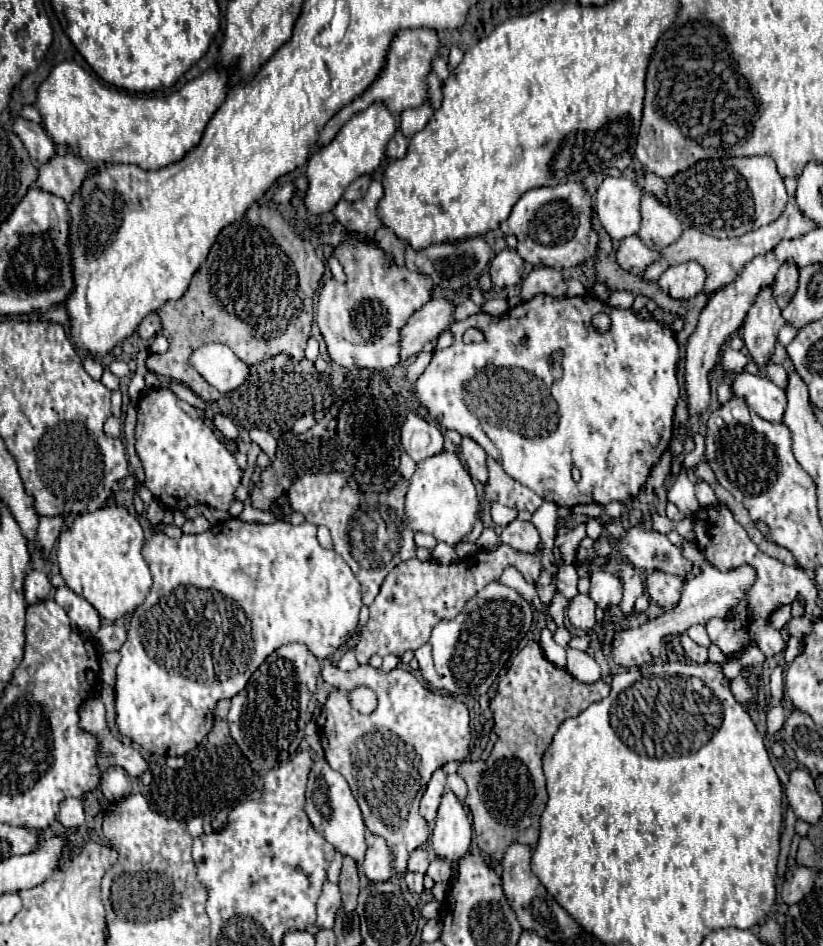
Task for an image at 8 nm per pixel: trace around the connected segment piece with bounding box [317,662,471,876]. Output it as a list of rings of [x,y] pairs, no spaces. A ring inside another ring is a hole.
[[[325,662],[323,666],[323,680],[335,690],[329,694],[327,702],[323,704],[321,716],[317,720],[321,728],[321,744],[325,750],[327,762],[345,776],[349,782],[353,796],[363,812],[365,826],[371,834],[381,836],[393,858],[393,872],[397,876],[405,874],[407,870],[407,858],[409,854],[423,846],[431,834],[431,826],[427,820],[419,814],[419,800],[425,792],[425,786],[439,766],[443,766],[449,760],[463,762],[469,756],[469,742],[471,742],[471,730],[469,730],[469,712],[467,706],[451,696],[441,696],[425,688],[411,672],[397,666],[391,672],[381,672],[377,668],[371,668],[369,664],[359,666],[355,672],[341,672],[331,662]],[[357,686],[367,686],[377,694],[377,708],[371,714],[357,712],[351,704],[347,694],[355,690]]]

